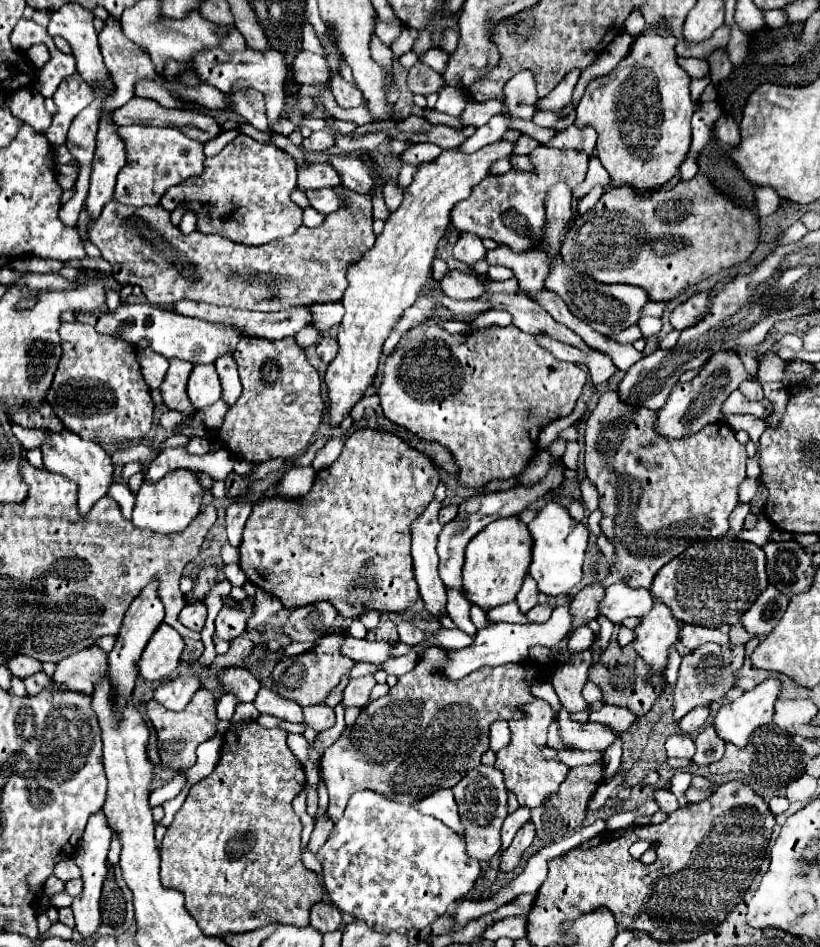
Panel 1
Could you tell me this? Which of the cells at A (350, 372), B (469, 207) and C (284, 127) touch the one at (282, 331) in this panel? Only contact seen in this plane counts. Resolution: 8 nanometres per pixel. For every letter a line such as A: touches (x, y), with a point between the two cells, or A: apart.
A: apart
B: apart
C: apart

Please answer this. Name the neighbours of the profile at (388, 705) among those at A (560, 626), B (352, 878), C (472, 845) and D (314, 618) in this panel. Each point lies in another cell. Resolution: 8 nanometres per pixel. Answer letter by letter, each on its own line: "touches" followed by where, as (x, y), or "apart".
A: touches (468, 673)
B: touches (376, 794)
C: touches (465, 775)
D: apart

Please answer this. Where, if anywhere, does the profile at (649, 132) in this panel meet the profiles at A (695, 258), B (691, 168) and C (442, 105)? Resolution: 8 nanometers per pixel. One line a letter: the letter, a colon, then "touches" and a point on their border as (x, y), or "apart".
A: touches (633, 190)
B: touches (682, 163)
C: apart

